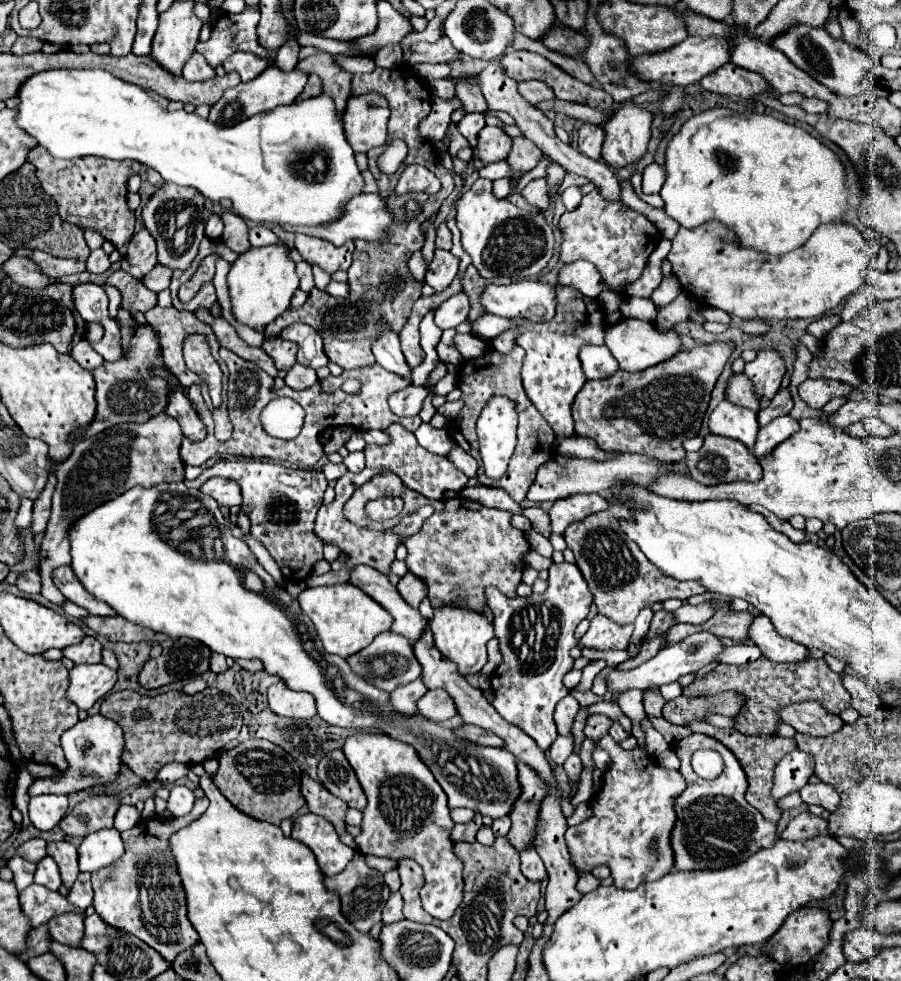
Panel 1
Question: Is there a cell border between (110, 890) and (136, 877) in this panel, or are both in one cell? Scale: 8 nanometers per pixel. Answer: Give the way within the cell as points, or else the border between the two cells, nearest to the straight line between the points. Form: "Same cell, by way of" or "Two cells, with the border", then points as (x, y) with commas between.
Same cell, by way of (121, 883)

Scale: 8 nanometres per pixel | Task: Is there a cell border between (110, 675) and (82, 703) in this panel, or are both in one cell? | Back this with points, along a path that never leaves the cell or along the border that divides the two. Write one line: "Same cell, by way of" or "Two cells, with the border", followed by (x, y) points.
Same cell, by way of (89, 689)

